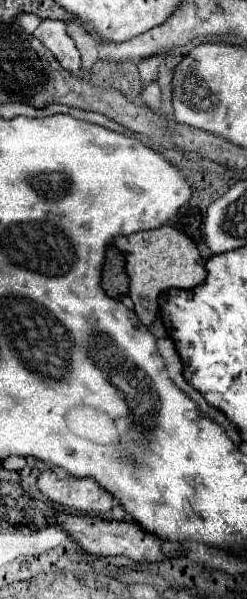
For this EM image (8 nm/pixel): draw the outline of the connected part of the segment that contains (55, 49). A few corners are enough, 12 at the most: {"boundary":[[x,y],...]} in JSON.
{"boundary":[[45,19],[35,37],[77,75],[79,51],[63,21]]}

